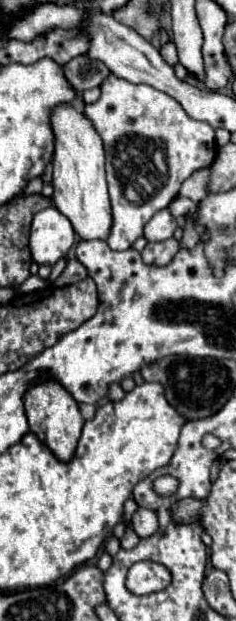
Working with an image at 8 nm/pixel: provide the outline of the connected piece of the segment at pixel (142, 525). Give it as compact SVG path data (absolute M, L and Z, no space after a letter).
M137 508L131 516L131 528L137 532L139 538L147 538L157 530L157 514L147 508Z

